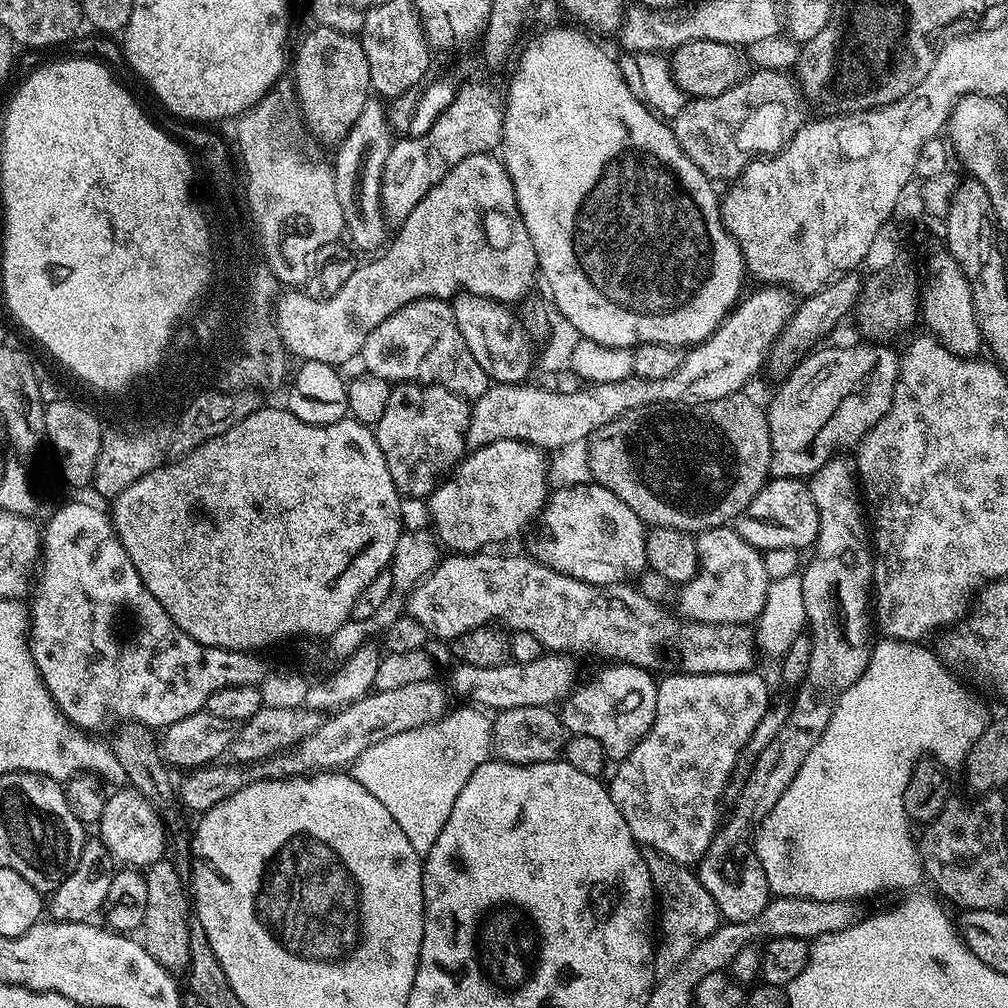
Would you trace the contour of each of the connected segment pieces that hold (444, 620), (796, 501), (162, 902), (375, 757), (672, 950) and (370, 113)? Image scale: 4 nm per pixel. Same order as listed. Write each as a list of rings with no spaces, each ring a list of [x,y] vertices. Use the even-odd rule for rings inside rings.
[[[481,550],[471,554],[445,555],[433,571],[407,593],[407,615],[422,622],[422,626],[426,626],[433,637],[441,636],[445,642],[455,640],[471,628],[482,628],[499,622],[505,629],[534,634],[534,638],[538,638],[538,642],[543,644],[545,649],[556,654],[602,652],[606,656],[612,656],[608,658],[615,661],[644,666],[655,654],[656,644],[673,644],[681,662],[684,663],[683,671],[694,676],[715,672],[751,672],[757,667],[758,648],[753,635],[748,634],[749,629],[743,624],[688,622],[683,625],[685,628],[680,628],[681,621],[675,615],[667,616],[657,601],[646,598],[641,594],[639,587],[631,583],[591,584],[556,572],[528,554],[491,556],[490,553],[491,551]]]
[[[778,476],[769,479],[761,492],[754,498],[754,502],[750,502],[750,506],[746,506],[746,510],[742,510],[742,514],[736,517],[734,527],[739,536],[746,538],[746,542],[750,542],[750,546],[761,550],[765,548],[811,549],[820,533],[818,506],[815,505],[812,497],[811,487],[803,479],[794,476]]]
[[[161,858],[148,865],[146,875],[146,914],[142,925],[142,943],[144,949],[162,967],[173,974],[180,974],[187,969],[190,958],[190,894],[186,882],[180,876],[175,863],[168,858]]]
[[[476,706],[464,707],[468,708],[449,711],[433,724],[394,734],[370,746],[350,768],[350,775],[394,814],[394,822],[402,826],[410,846],[421,854],[428,853],[430,846],[438,842],[438,834],[442,834],[442,826],[446,826],[446,818],[454,810],[454,798],[462,794],[470,774],[493,755],[489,713]]]
[[[651,850],[644,852],[644,861],[650,870],[654,900],[658,905],[658,943],[655,945],[654,970],[656,980],[661,980],[670,974],[670,970],[678,970],[678,966],[690,958],[698,942],[714,934],[714,930],[722,923],[722,917],[714,898],[710,898],[706,886],[700,884],[699,875],[691,867]]]
[[[370,102],[365,106],[362,114],[358,114],[352,129],[344,135],[344,139],[335,149],[336,194],[340,197],[341,204],[350,205],[346,212],[346,232],[349,237],[352,235],[351,243],[361,253],[370,251],[372,244],[385,243],[386,217],[380,206],[380,179],[384,173],[384,163],[394,143],[394,135],[392,136],[391,130],[388,129],[388,116],[384,113],[383,106],[376,103],[380,102]]]

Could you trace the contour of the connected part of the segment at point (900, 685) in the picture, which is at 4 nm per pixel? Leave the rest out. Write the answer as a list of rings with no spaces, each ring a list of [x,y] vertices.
[[[887,638],[877,639],[873,643],[872,657],[866,670],[860,675],[858,682],[854,682],[854,686],[846,689],[836,701],[836,707],[832,709],[832,717],[823,732],[823,737],[815,744],[815,749],[807,755],[806,762],[800,767],[786,794],[775,804],[774,810],[757,825],[754,847],[758,859],[766,870],[769,891],[773,895],[825,900],[829,893],[826,891],[830,888],[834,891],[831,893],[857,898],[856,896],[868,896],[871,892],[880,892],[883,888],[912,888],[919,882],[920,876],[922,880],[922,856],[918,851],[917,841],[915,839],[912,841],[912,832],[908,829],[910,827],[908,812],[904,809],[904,791],[912,777],[912,767],[920,760],[931,757],[949,770],[959,769],[967,760],[968,751],[974,746],[974,742],[978,742],[986,727],[986,719],[984,720],[983,714],[980,713],[979,706],[960,689],[948,665],[935,651],[932,653],[930,649],[924,647],[928,646]]]

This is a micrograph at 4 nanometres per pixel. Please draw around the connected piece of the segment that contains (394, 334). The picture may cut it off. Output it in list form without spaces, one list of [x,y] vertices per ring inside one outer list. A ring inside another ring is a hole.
[[[415,300],[390,314],[382,326],[366,338],[362,353],[364,372],[397,384],[441,384],[446,390],[465,398],[481,396],[490,387],[486,370],[470,354],[470,346],[458,330],[452,305],[447,300]]]

